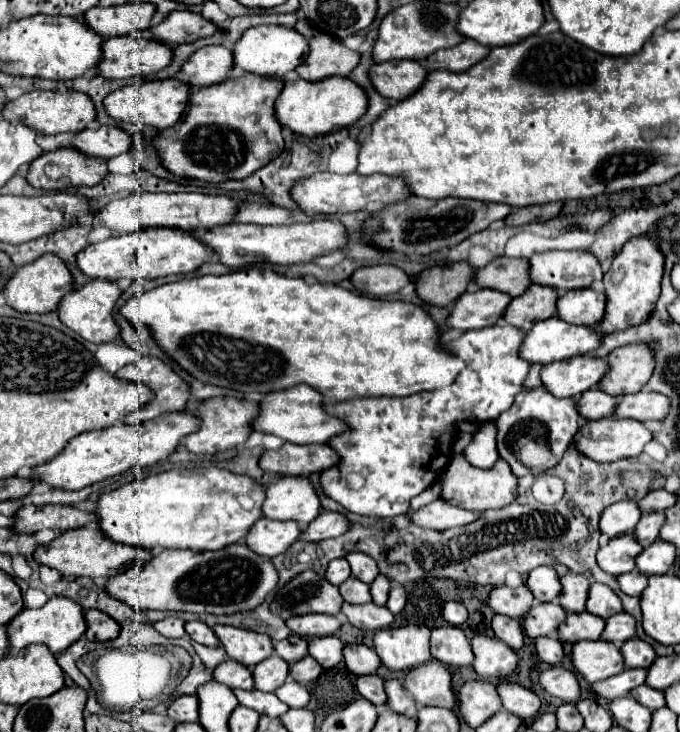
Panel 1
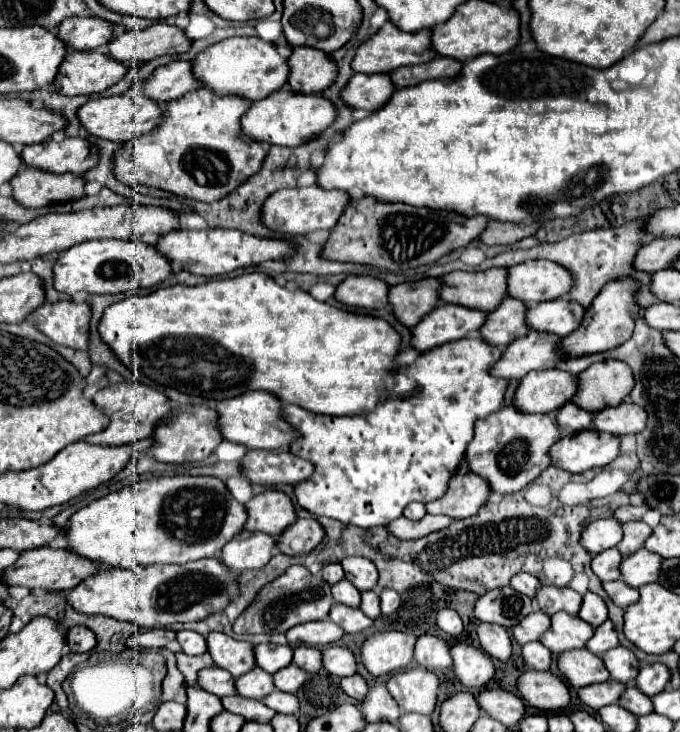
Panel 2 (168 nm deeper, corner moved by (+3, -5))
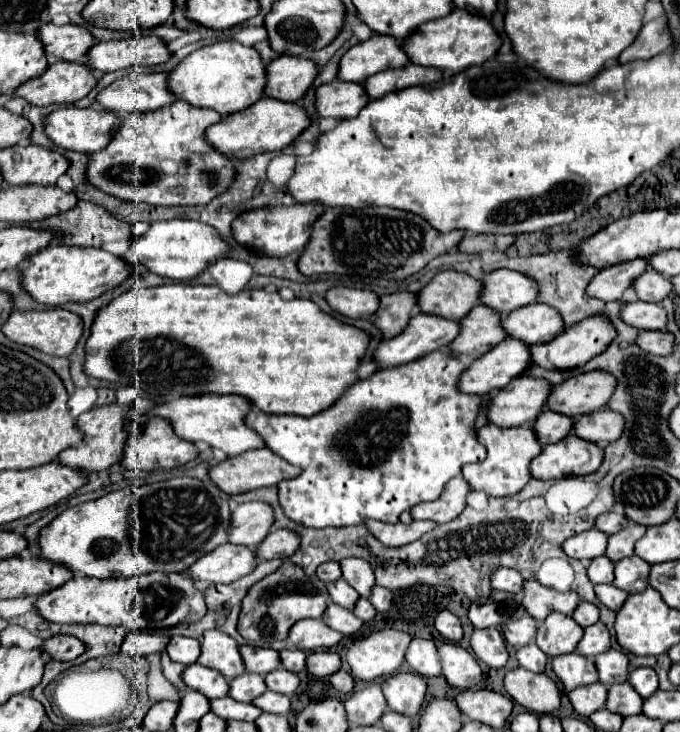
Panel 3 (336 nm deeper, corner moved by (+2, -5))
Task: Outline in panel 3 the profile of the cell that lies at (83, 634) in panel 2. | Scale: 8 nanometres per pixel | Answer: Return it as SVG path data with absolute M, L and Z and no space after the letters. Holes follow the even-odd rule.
M53 636L49 640L43 642L41 650L45 654L49 654L51 660L59 660L59 662L71 662L77 656L81 656L85 652L83 642L79 642L73 636Z

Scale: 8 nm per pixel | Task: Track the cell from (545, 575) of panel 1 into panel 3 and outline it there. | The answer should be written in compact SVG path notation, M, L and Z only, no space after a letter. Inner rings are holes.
M501 568L491 576L491 588L499 590L499 592L511 592L517 594L523 588L523 578L517 570L511 568Z

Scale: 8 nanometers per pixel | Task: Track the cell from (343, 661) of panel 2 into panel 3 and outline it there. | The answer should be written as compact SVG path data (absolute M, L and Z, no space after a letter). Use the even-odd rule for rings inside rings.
M315 652L307 656L305 666L309 674L323 678L323 676L331 676L341 666L341 662L339 662L339 656L333 652Z

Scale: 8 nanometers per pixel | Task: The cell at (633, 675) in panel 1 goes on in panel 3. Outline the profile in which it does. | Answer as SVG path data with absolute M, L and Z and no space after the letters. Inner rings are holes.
M595 682L595 684L571 690L567 694L567 698L579 716L589 716L589 714L593 714L605 706L607 688L601 682Z

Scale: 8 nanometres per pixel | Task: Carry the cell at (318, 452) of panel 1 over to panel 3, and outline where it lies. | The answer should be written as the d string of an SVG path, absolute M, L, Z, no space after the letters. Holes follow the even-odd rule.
M265 448L247 450L235 458L227 458L209 468L211 480L217 484L219 490L223 490L229 496L251 492L251 490L257 490L263 486L275 486L283 478L295 478L295 474L299 474L299 470L295 470L295 466L291 466L289 462L283 462L283 458L271 454L271 450L265 450Z

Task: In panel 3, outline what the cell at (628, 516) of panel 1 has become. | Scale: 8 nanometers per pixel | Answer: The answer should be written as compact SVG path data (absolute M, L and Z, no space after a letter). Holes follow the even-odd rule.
M593 528L593 530L567 538L561 548L569 558L593 560L593 558L605 554L605 546L607 546L607 536L599 534L599 530Z

